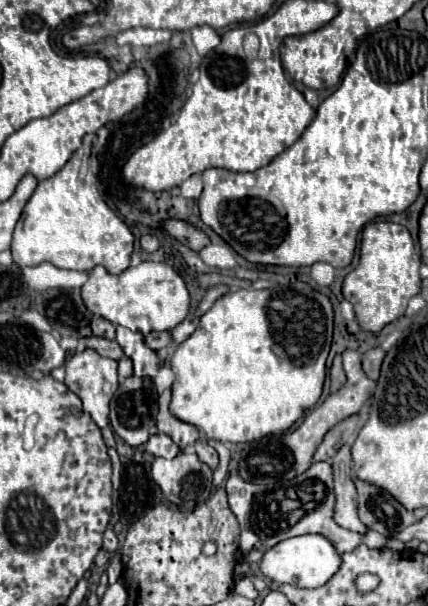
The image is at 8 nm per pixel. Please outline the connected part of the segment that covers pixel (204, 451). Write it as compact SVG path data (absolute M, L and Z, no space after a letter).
M202 437L200 441L196 441L194 451L196 451L198 459L200 459L202 463L206 463L210 469L216 469L216 467L218 467L218 453L216 453L216 449L214 449L204 437Z

